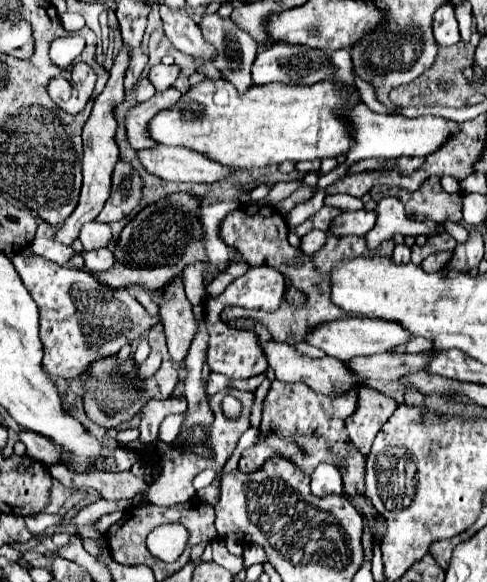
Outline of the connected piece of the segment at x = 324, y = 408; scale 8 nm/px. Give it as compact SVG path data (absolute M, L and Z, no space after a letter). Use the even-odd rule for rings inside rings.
M275 379L265 397L265 409L261 421L261 431L267 435L267 439L243 451L239 469L245 473L261 469L263 463L273 453L281 453L283 457L291 459L309 475L321 461L333 463L335 459L345 459L347 473L343 475L343 491L351 497L353 507L357 507L357 511L363 513L371 523L371 519L379 517L379 513L373 509L367 497L359 497L359 491L363 491L365 457L351 445L345 431L345 419L349 417L349 411L353 411L355 403L357 395L341 395L341 399L325 399L325 395L317 395L313 389L305 387L305 383L281 383Z

